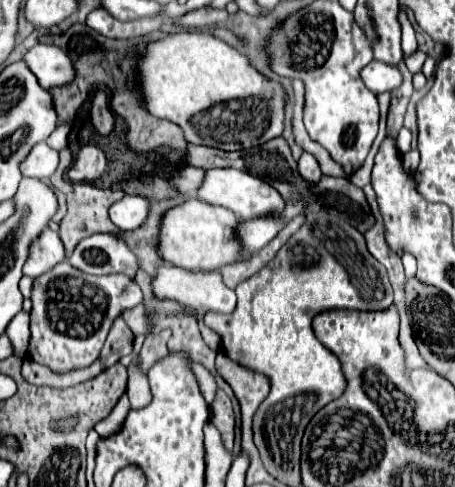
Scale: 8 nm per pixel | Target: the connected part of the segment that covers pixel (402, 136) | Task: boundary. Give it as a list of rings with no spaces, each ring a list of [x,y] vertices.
[[[401,128],[396,138],[396,147],[398,147],[398,151],[400,154],[405,154],[406,152],[411,150],[412,143],[412,134],[406,128]]]

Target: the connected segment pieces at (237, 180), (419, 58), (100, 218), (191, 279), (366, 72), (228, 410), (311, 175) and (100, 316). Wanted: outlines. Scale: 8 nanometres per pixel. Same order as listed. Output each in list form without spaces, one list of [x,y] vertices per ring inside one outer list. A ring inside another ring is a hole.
[[[210,169],[206,175],[204,185],[198,189],[198,197],[206,203],[222,205],[230,211],[234,211],[240,219],[258,219],[268,215],[280,215],[284,211],[284,199],[282,195],[262,179],[252,177],[250,173],[236,171],[236,169]]]
[[[418,51],[416,55],[410,55],[403,57],[407,68],[412,74],[418,73],[418,71],[422,71],[422,65],[424,65],[424,61],[426,61],[426,57],[424,57],[424,53],[422,51]]]
[[[64,147],[60,151],[60,165],[56,169],[56,173],[52,175],[50,183],[54,189],[66,193],[66,199],[68,199],[68,213],[66,217],[60,221],[60,239],[66,247],[66,253],[72,253],[74,247],[90,237],[90,235],[96,235],[96,233],[124,233],[122,229],[118,229],[112,221],[110,221],[110,215],[108,215],[108,209],[112,203],[120,201],[124,197],[124,193],[116,193],[112,189],[100,189],[100,187],[94,187],[94,185],[80,185],[80,183],[70,183],[64,179],[64,173],[72,167],[72,151],[70,147]]]
[[[162,265],[152,281],[154,293],[158,297],[174,299],[182,305],[190,305],[196,311],[196,319],[200,321],[206,311],[218,311],[218,313],[232,313],[236,309],[236,293],[232,289],[226,289],[218,273],[190,273],[180,267]]]
[[[370,61],[360,71],[360,77],[362,77],[364,85],[374,93],[392,91],[402,83],[402,77],[400,77],[398,69],[396,67],[388,67],[386,63],[380,63],[380,61]]]
[[[220,391],[210,407],[212,407],[212,419],[210,419],[210,421],[216,425],[216,429],[220,429],[220,433],[222,433],[222,441],[224,441],[224,447],[232,452],[236,426],[236,419],[234,411],[232,411],[232,405],[228,405],[228,397]]]
[[[308,151],[302,153],[302,157],[300,157],[300,161],[298,161],[298,171],[300,171],[300,175],[302,175],[304,179],[310,179],[310,181],[320,179],[320,175],[322,175],[320,163],[318,163],[316,157],[314,157],[312,153],[308,153]]]
[[[68,261],[58,263],[48,275],[34,279],[32,311],[30,311],[30,349],[28,357],[54,371],[70,371],[90,365],[104,345],[112,321],[130,307],[142,301],[142,291],[136,281],[126,275],[88,275],[78,271]]]

